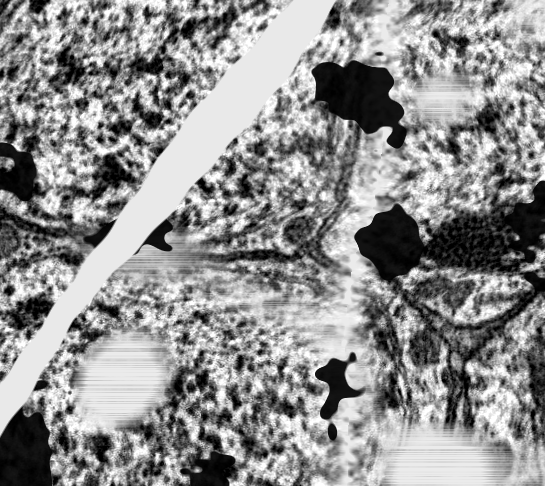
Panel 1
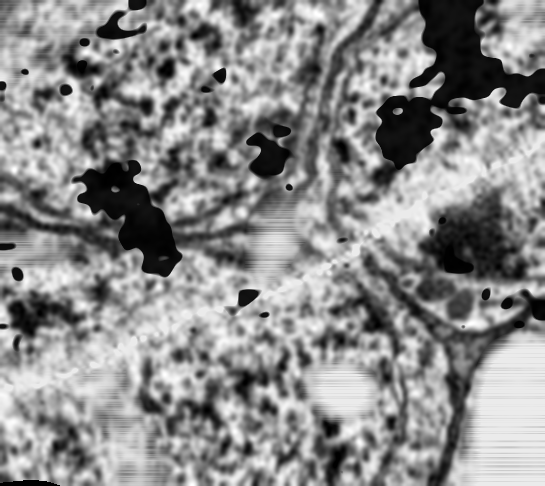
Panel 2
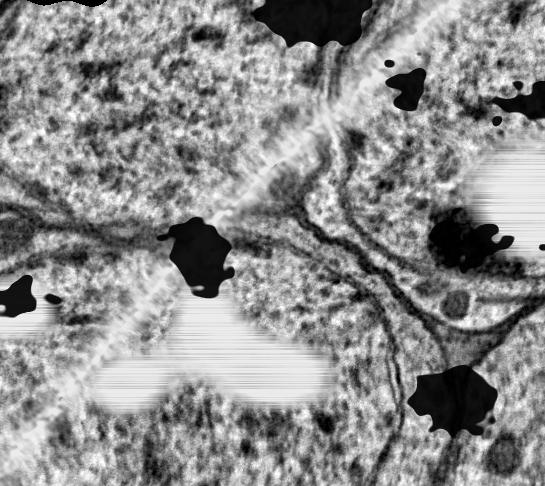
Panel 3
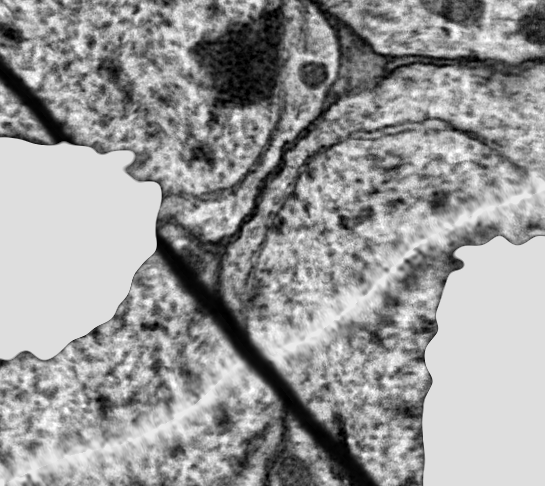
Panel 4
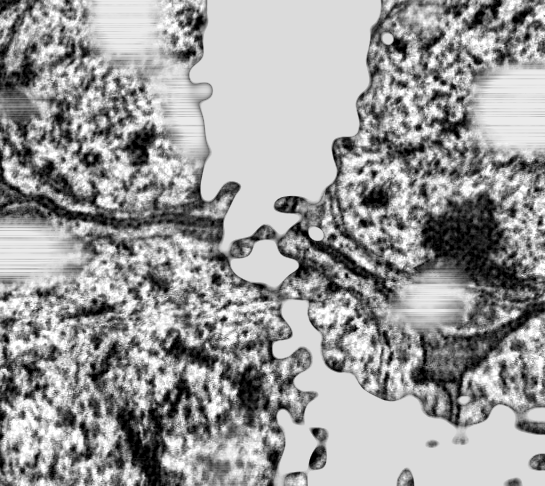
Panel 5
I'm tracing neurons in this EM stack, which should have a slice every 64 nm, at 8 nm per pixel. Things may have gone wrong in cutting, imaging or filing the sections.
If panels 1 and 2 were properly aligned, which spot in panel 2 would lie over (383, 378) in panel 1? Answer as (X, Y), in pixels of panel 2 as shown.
(379, 377)

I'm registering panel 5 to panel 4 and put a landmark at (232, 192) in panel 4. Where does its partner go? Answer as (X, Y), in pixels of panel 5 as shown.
(338, 224)

